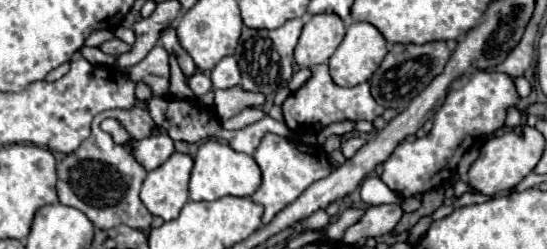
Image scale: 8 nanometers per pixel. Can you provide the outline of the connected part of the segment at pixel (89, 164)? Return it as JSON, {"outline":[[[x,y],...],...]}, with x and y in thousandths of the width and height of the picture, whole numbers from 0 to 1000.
{"outline":[[[243,430],[243,438],[207,438],[181,454],[170,478],[163,558],[155,558],[144,582],[144,598],[126,614],[104,671],[108,807],[115,823],[152,847],[177,920],[203,920],[225,896],[243,920],[272,928],[280,871],[254,799],[254,759],[261,719],[269,711],[269,687],[229,598],[218,598],[218,582],[203,566],[199,534],[185,526],[181,494],[196,470],[218,478],[239,534],[239,550],[272,550],[276,534],[283,534],[283,494],[272,470],[269,438]]]}

